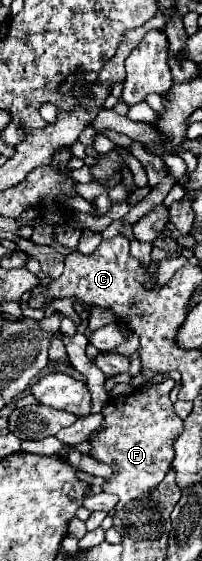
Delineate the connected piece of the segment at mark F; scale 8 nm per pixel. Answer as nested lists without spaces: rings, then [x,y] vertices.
[[[165,378],[153,386],[133,390],[125,396],[125,400],[109,400],[101,410],[101,426],[89,436],[93,446],[91,456],[113,468],[113,476],[105,480],[103,490],[119,496],[119,508],[139,494],[151,492],[171,468],[175,456],[173,442],[183,432],[183,420],[173,412],[173,402],[169,400],[173,386],[175,380]]]

